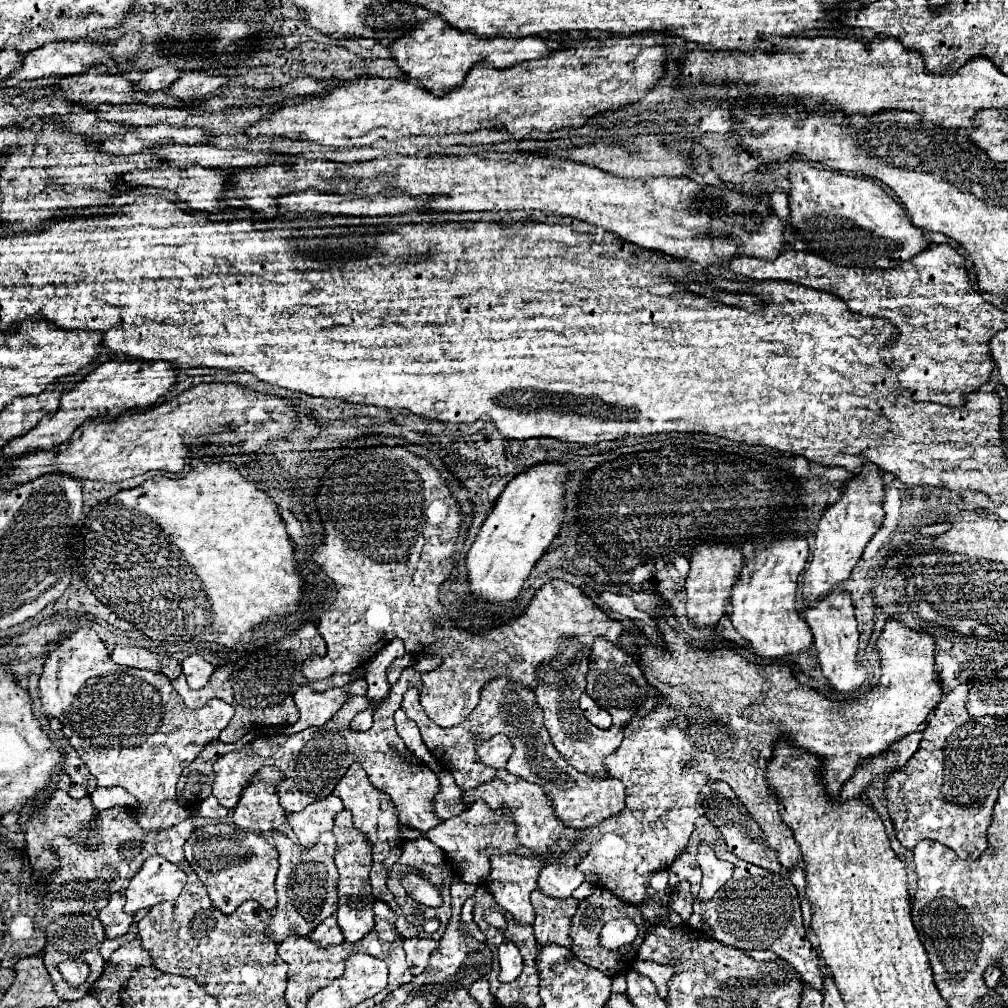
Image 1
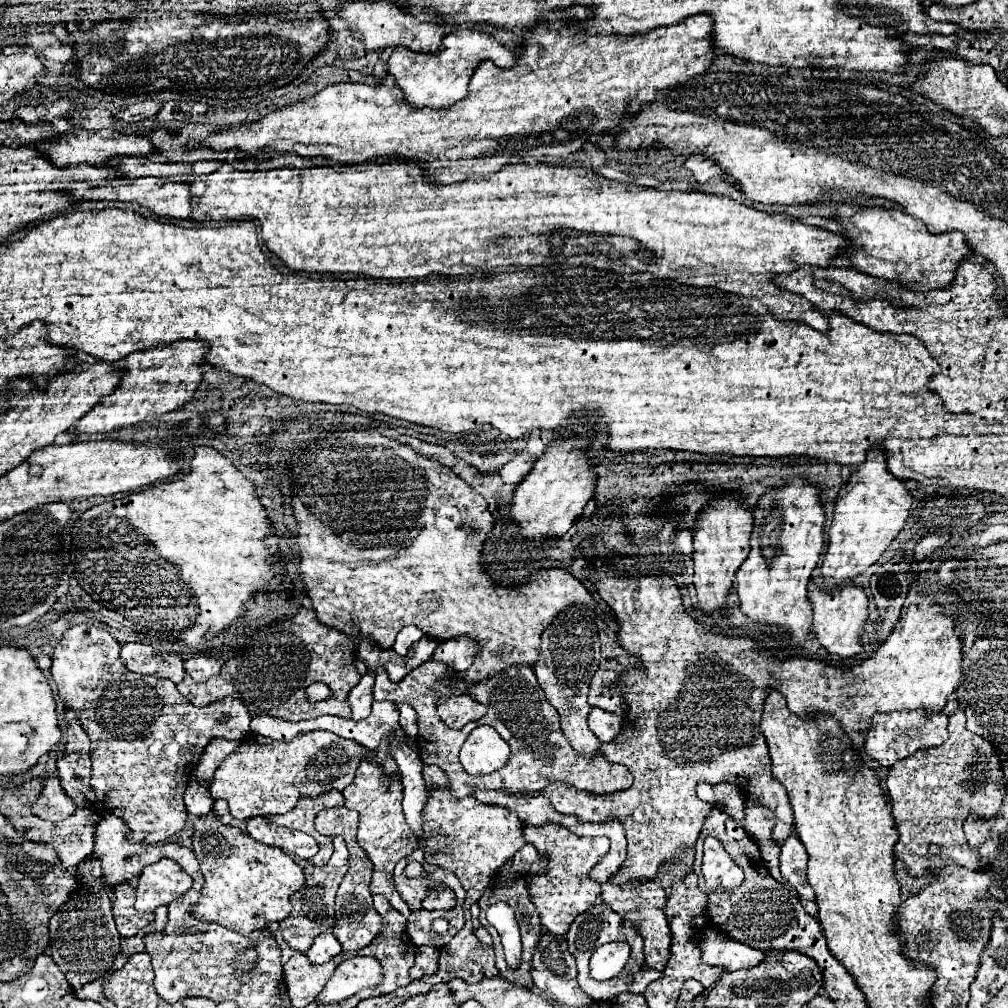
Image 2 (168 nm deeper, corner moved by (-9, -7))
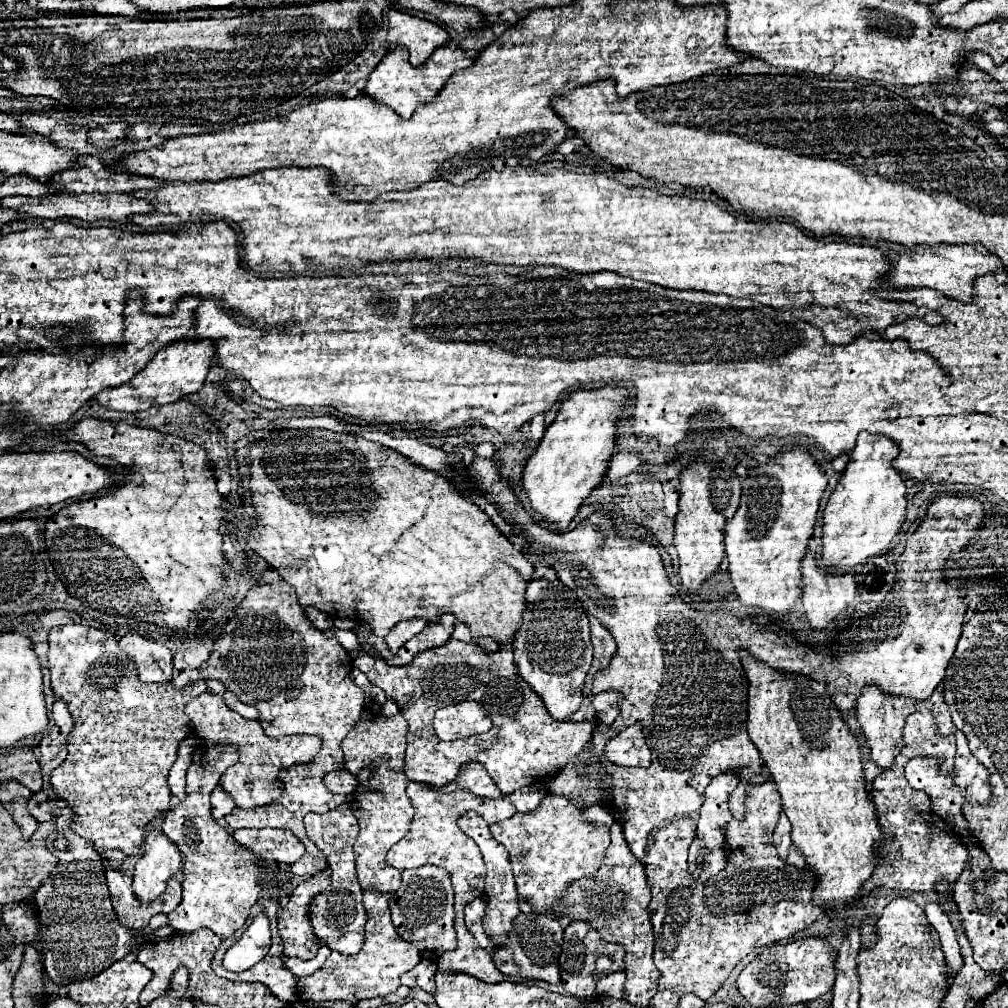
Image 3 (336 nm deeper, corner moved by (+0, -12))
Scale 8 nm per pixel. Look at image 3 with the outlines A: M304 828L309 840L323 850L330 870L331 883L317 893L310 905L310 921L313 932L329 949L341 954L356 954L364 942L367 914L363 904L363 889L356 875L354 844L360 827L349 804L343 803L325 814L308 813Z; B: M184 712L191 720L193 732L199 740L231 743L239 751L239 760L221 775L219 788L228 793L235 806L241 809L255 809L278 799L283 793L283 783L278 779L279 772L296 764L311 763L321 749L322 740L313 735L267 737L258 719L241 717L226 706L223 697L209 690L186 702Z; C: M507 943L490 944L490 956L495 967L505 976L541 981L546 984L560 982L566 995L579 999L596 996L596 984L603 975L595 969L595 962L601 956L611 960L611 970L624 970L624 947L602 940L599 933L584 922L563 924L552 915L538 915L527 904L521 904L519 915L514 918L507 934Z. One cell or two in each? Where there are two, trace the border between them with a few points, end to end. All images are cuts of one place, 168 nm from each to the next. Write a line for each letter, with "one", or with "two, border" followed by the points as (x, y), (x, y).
A: one
B: one
C: two, border (564, 926), (561, 951), (558, 955), (560, 981)

